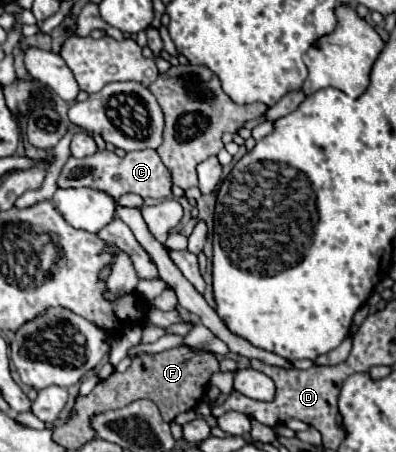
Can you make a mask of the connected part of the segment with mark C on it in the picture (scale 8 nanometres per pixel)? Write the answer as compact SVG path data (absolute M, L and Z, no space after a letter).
M155 149L131 151L123 157L109 151L97 151L95 155L83 159L69 157L61 169L57 187L89 187L95 191L103 191L113 199L119 199L127 193L171 193L171 177Z

